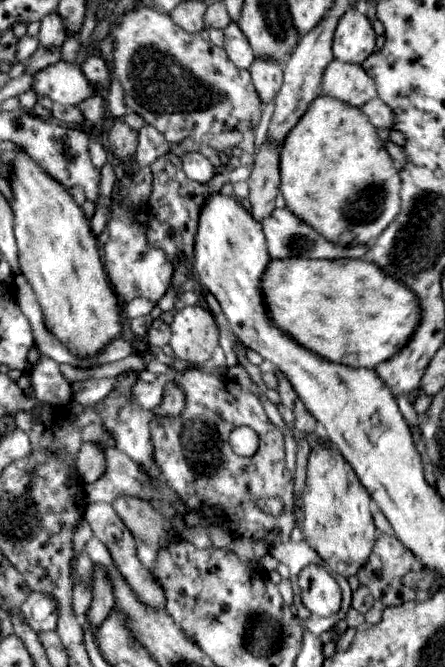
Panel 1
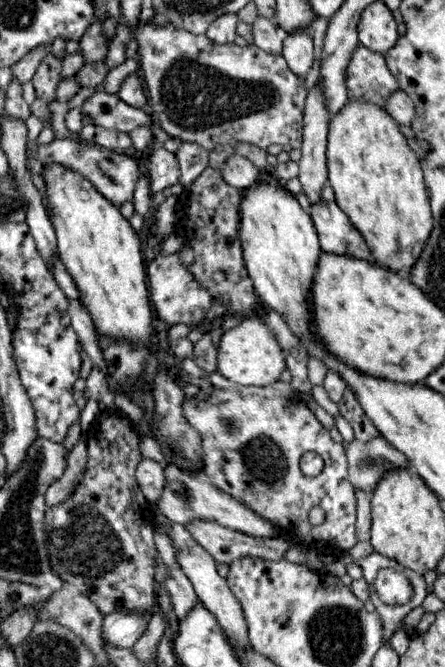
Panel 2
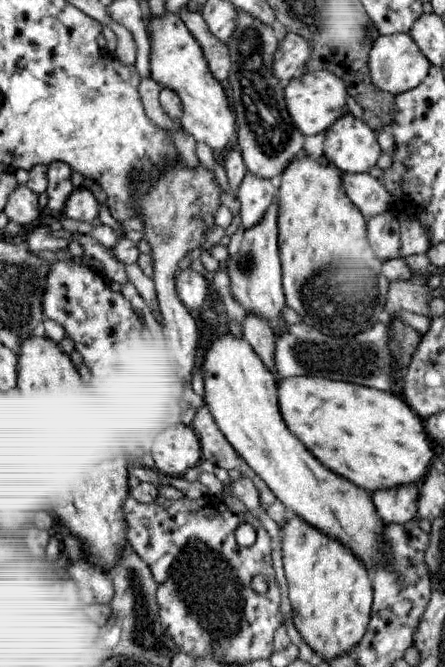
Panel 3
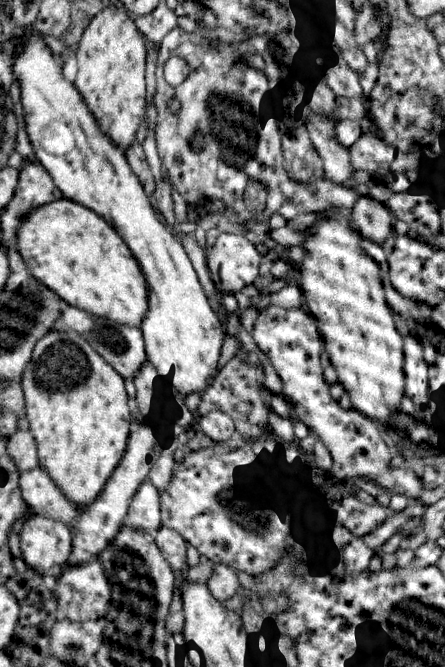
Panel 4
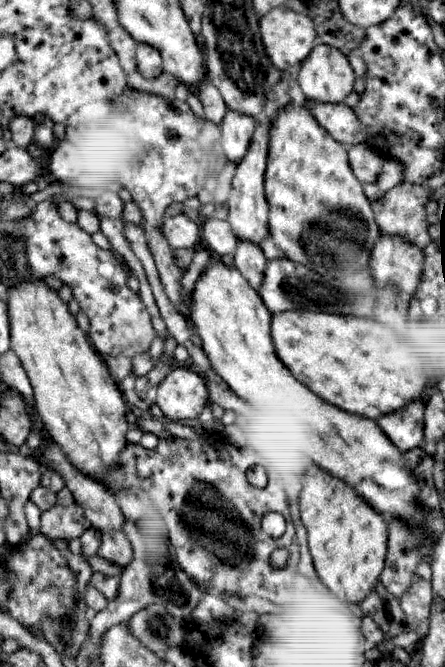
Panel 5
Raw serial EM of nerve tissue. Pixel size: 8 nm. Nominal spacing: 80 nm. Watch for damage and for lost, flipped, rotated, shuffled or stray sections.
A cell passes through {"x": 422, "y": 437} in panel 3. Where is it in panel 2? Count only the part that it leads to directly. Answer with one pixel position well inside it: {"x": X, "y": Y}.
{"x": 370, "y": 319}

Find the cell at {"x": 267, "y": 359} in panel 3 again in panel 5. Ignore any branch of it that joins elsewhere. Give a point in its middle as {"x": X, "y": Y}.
{"x": 248, "y": 258}

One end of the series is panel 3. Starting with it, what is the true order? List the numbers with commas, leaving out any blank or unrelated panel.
3, 5, 4, 1, 2

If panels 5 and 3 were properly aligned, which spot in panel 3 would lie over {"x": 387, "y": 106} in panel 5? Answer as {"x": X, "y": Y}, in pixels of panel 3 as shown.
{"x": 406, "y": 176}

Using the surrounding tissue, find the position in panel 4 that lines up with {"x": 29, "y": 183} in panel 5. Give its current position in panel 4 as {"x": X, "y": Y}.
{"x": 359, "y": 496}

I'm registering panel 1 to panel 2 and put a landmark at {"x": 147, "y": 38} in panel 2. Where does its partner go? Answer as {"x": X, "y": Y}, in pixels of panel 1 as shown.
{"x": 113, "y": 12}

